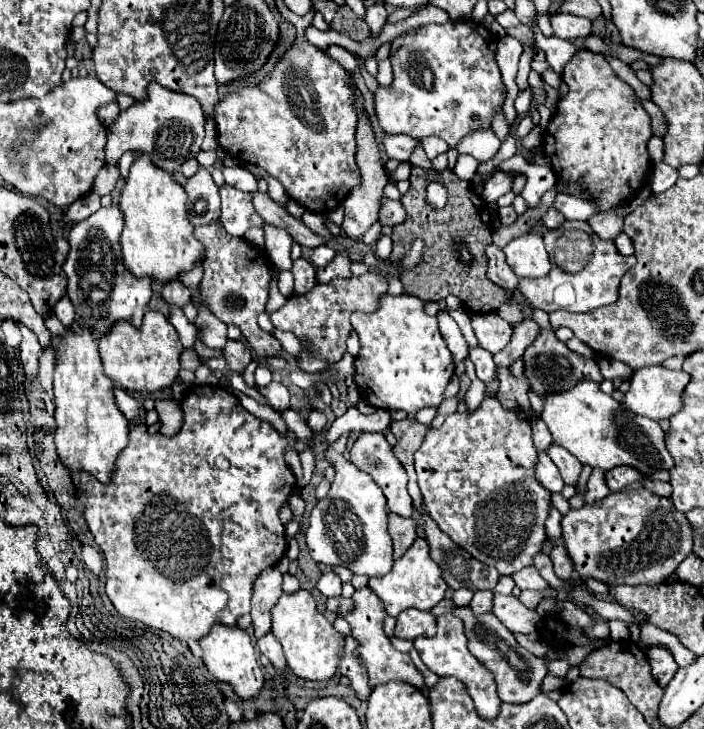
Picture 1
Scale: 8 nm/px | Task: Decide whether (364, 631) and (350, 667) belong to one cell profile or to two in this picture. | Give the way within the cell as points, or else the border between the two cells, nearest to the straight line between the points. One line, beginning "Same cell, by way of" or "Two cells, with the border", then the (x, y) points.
Two cells, with the border (351, 634), (360, 643), (358, 654), (360, 654), (364, 664), (367, 666), (368, 684), (372, 688)

